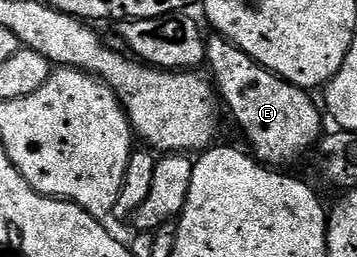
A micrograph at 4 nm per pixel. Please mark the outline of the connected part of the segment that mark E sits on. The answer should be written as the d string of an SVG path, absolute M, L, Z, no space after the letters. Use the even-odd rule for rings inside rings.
M220 36L206 41L205 62L220 101L229 105L238 128L253 145L252 153L258 162L270 168L285 168L288 162L297 161L307 150L312 151L316 147L323 134L323 110L318 103L318 107L313 103L308 89L272 74L234 42Z

